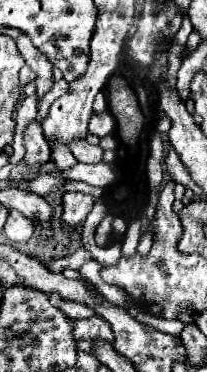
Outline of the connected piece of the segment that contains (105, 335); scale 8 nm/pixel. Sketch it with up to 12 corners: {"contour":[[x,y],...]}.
{"contour":[[101,317],[77,319],[73,339],[77,351],[93,355],[93,339],[113,343],[113,329]]}

